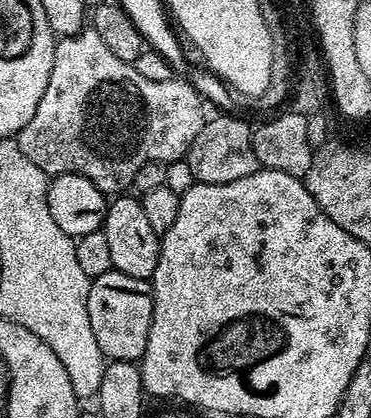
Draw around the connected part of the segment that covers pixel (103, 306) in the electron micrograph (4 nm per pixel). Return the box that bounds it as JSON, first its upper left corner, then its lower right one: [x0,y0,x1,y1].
[87,270,153,360]

